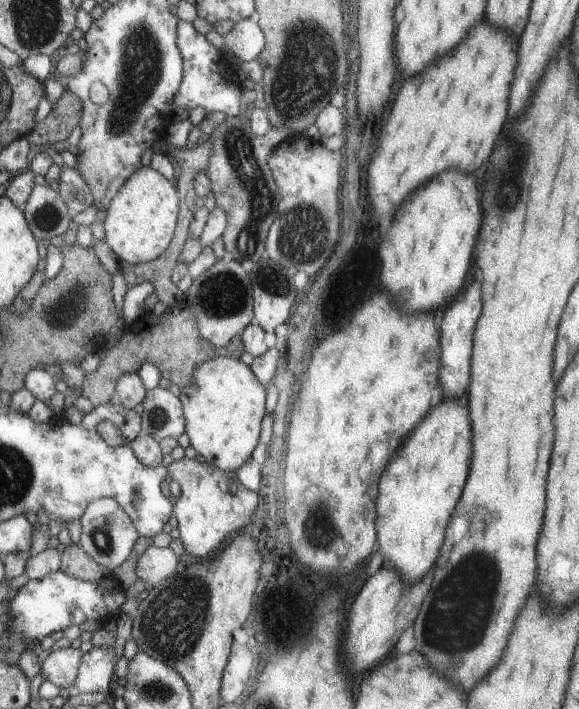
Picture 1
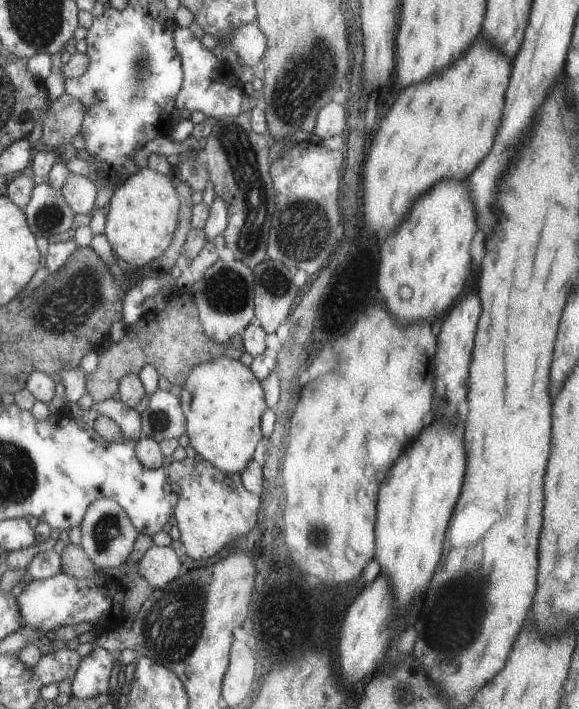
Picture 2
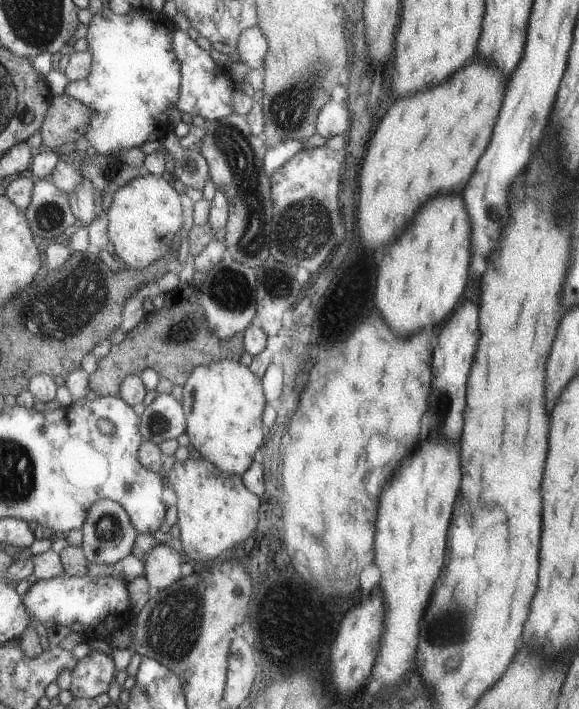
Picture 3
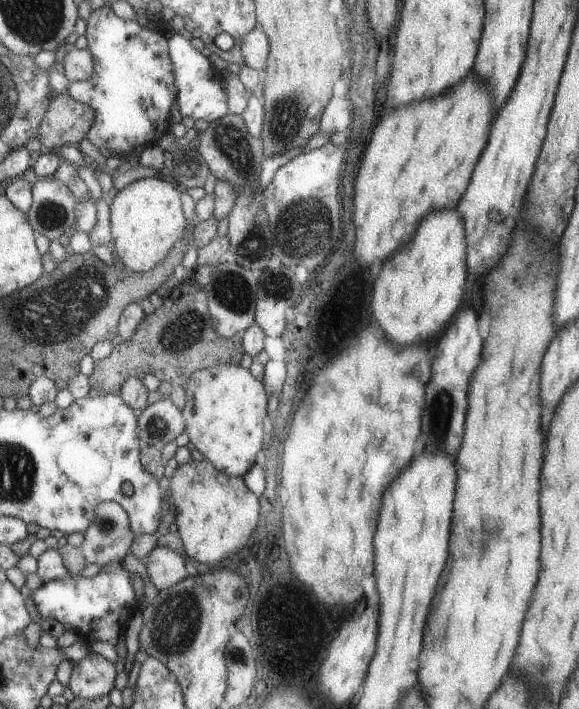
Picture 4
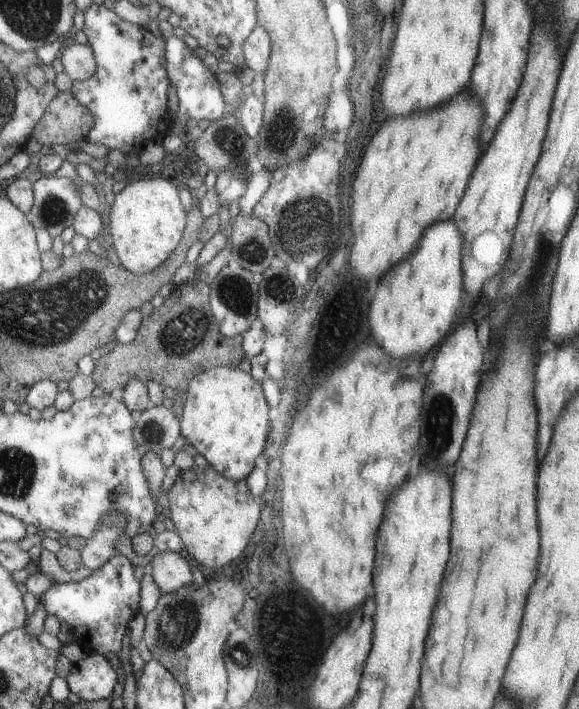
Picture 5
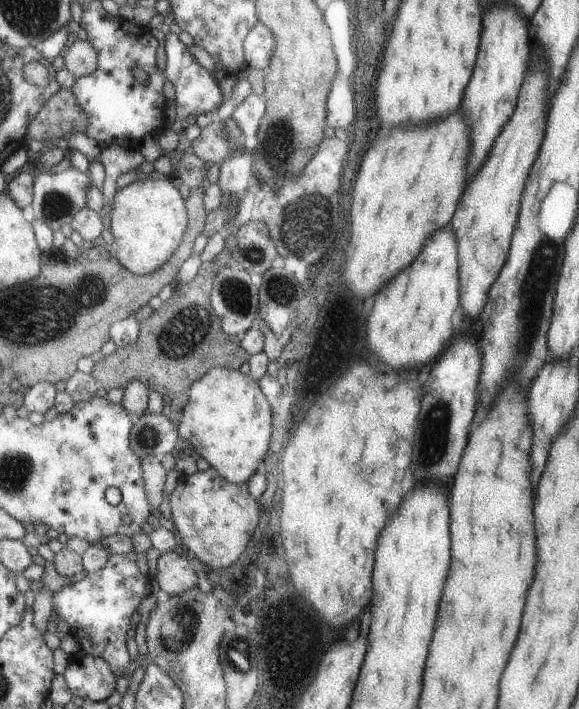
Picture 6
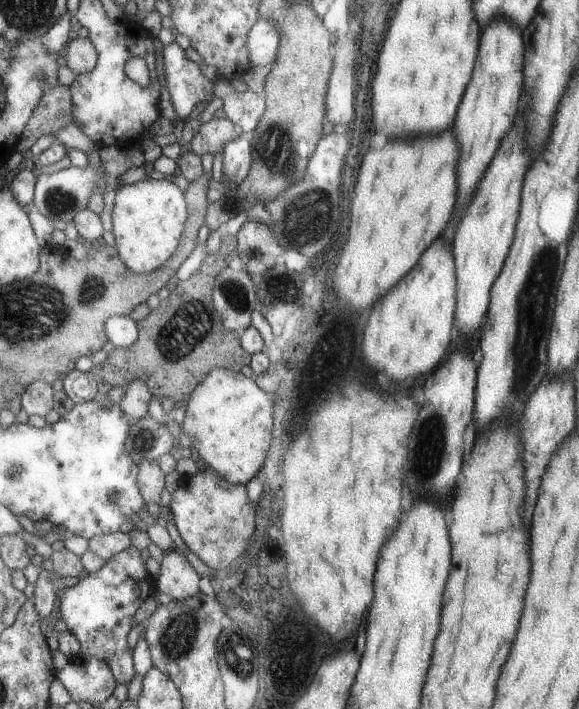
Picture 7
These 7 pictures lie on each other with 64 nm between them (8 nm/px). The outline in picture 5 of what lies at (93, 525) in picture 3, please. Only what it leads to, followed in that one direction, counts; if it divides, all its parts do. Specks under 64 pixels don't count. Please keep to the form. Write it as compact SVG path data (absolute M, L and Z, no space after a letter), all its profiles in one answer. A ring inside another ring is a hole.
M111 513L105 516L98 525L97 531L86 540L80 558L89 571L101 568L111 556L117 554L114 543L123 535L125 527L123 516Z

